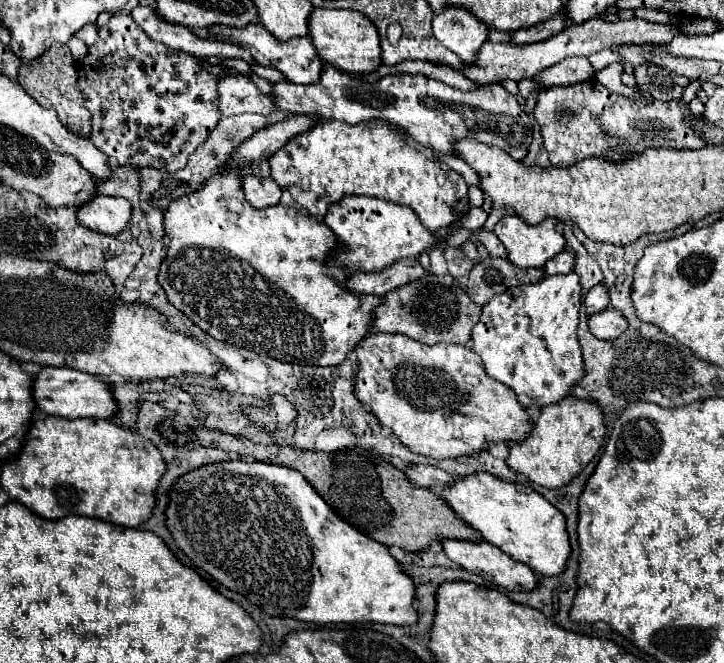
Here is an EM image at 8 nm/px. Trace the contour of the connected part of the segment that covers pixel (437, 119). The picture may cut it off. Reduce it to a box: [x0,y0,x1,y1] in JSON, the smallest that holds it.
[270,64,532,160]

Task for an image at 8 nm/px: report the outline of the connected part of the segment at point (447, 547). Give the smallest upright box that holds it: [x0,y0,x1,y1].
[440,540,536,592]

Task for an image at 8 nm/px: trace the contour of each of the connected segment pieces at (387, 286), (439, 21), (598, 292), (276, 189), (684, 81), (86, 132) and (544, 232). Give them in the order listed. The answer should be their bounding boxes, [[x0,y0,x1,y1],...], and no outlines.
[[346,260,426,296],[432,6,488,64],[584,284,608,314],[244,174,282,208],[634,66,690,102],[18,44,92,138],[494,214,564,268]]

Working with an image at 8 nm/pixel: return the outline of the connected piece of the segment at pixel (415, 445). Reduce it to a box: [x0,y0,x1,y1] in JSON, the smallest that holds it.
[354,332,530,460]

